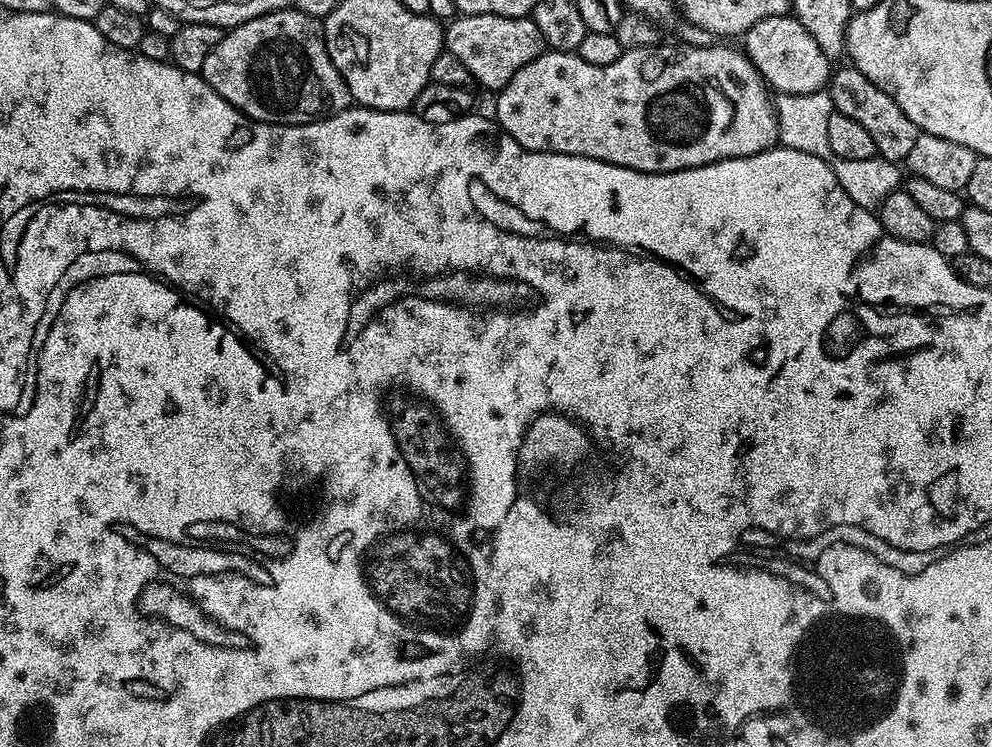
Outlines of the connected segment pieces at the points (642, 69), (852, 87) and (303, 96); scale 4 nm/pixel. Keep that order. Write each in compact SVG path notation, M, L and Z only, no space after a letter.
M716 42L713 48L671 48L661 43L659 46L630 48L618 58L618 62L610 62L610 66L590 66L590 62L582 62L575 52L558 52L546 50L534 62L522 66L506 86L499 89L496 100L494 119L514 142L521 144L529 152L561 152L567 156L585 156L601 160L607 164L617 164L623 168L633 168L639 172L680 172L684 168L701 168L704 164L714 164L718 160L729 160L739 156L753 156L766 151L777 143L776 114L773 101L760 71L748 61L743 51L735 52L732 48L723 48L723 43Z
M851 66L840 68L837 72L835 69L826 85L826 91L835 111L846 114L846 118L854 118L854 122L859 122L868 131L870 138L874 138L876 155L880 159L907 161L914 142L918 142L922 133L918 126L914 126L914 122L910 122L910 118L906 118L906 114L902 114L902 106L898 106L890 94L883 92L874 82L870 82L870 78L866 78L866 74Z
M292 6L225 31L206 58L202 75L223 100L267 124L309 124L344 112L353 103L324 45L321 25Z

